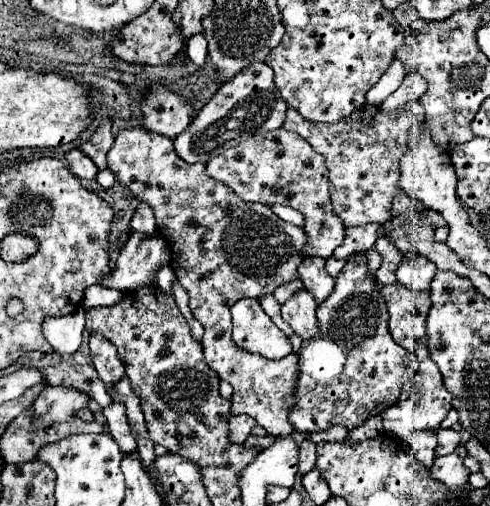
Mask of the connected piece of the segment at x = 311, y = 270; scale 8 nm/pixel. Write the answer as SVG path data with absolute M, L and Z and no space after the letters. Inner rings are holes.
M306 257L298 267L298 275L300 275L304 287L316 297L318 305L334 289L334 279L326 273L324 265L326 265L326 259L322 259L322 257Z

